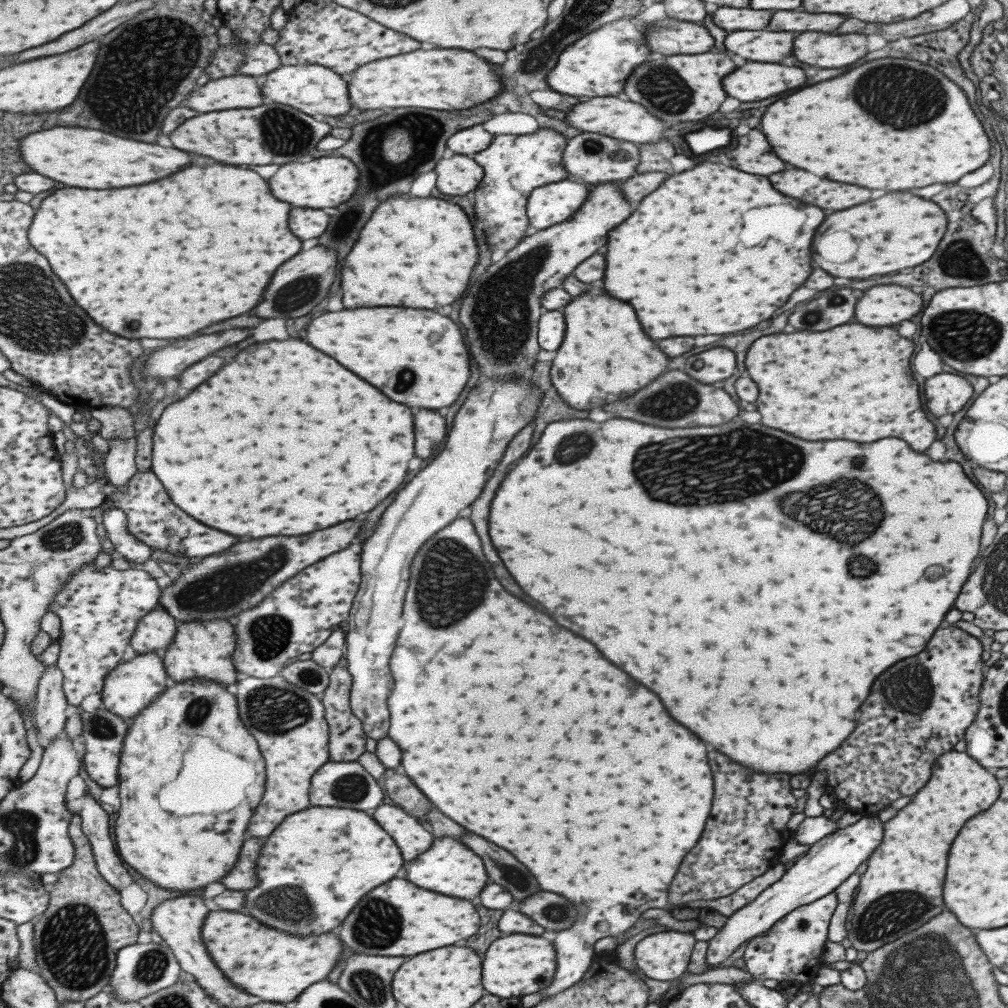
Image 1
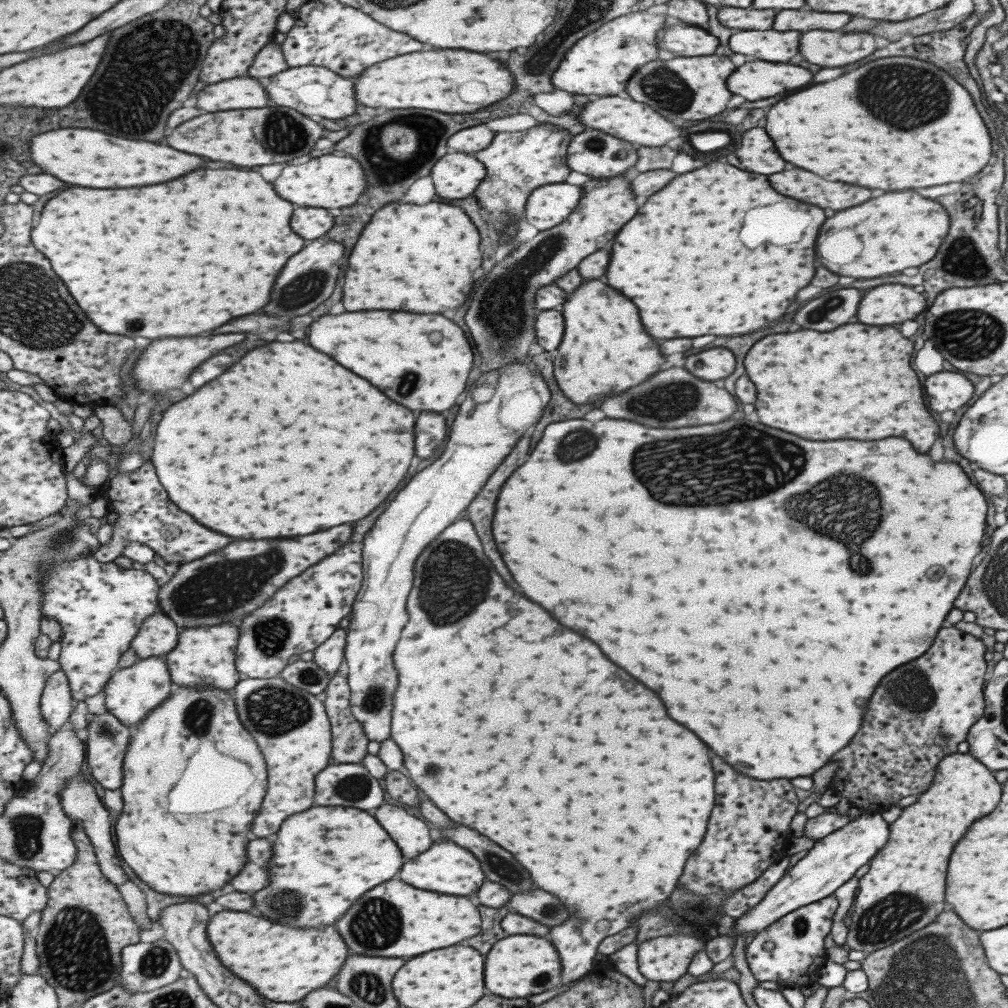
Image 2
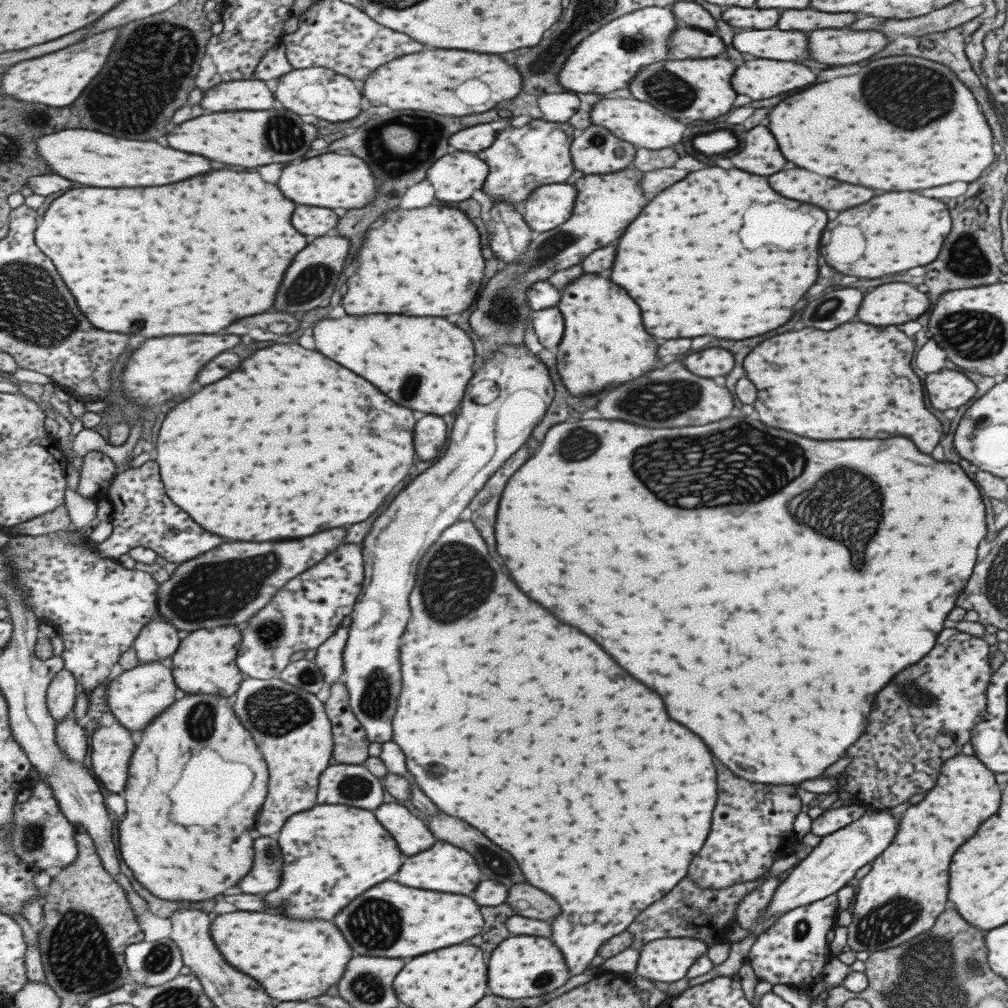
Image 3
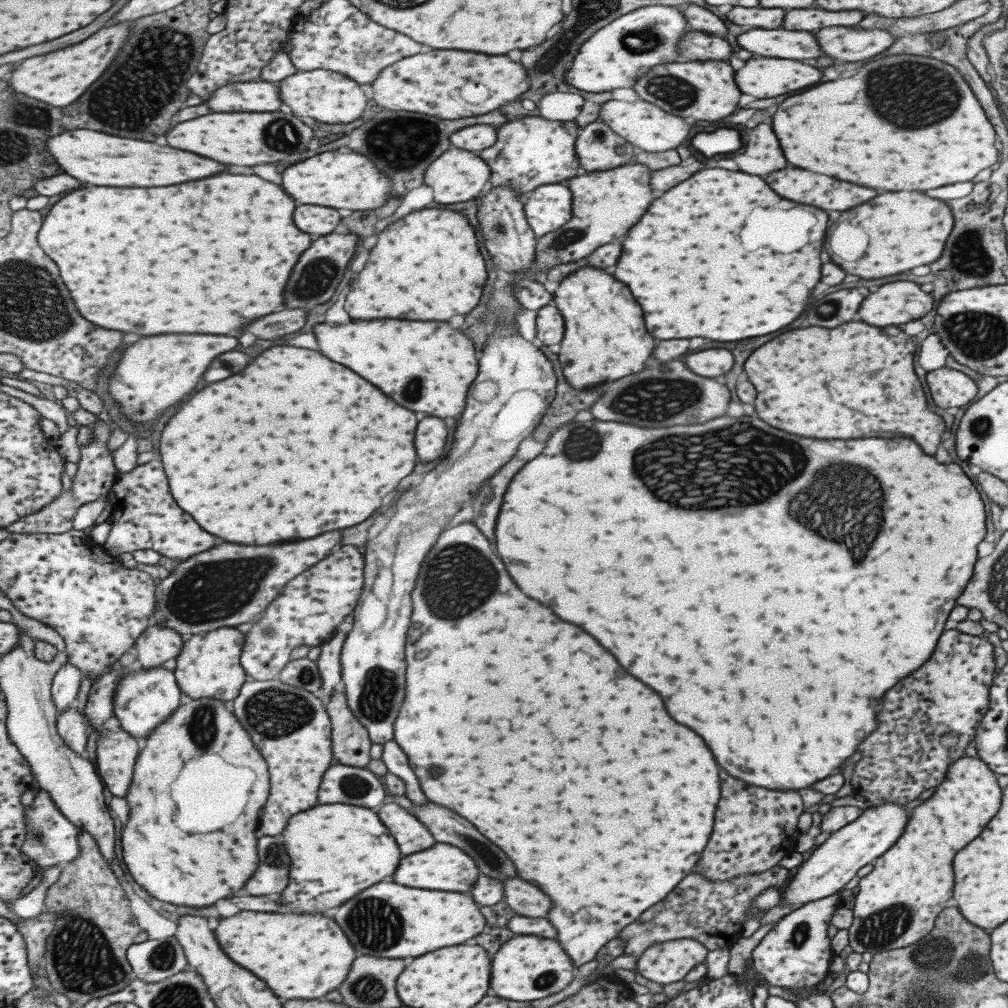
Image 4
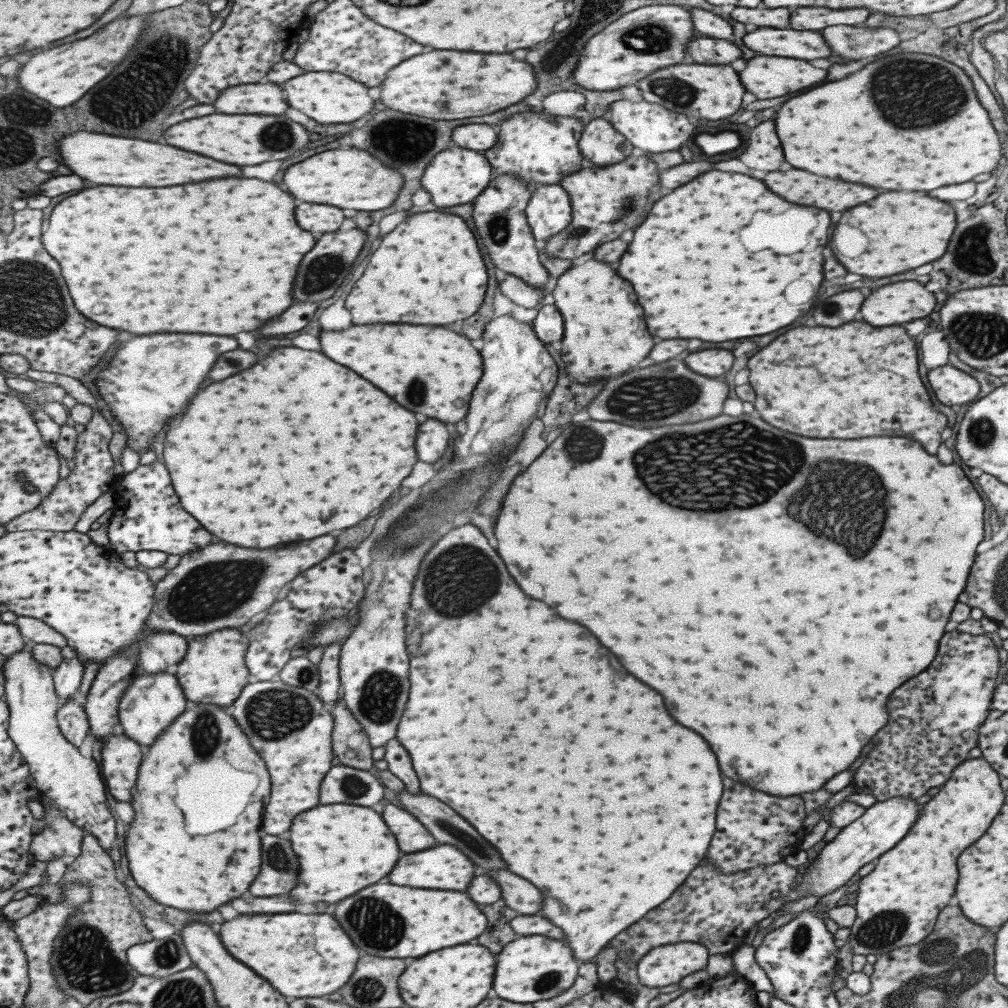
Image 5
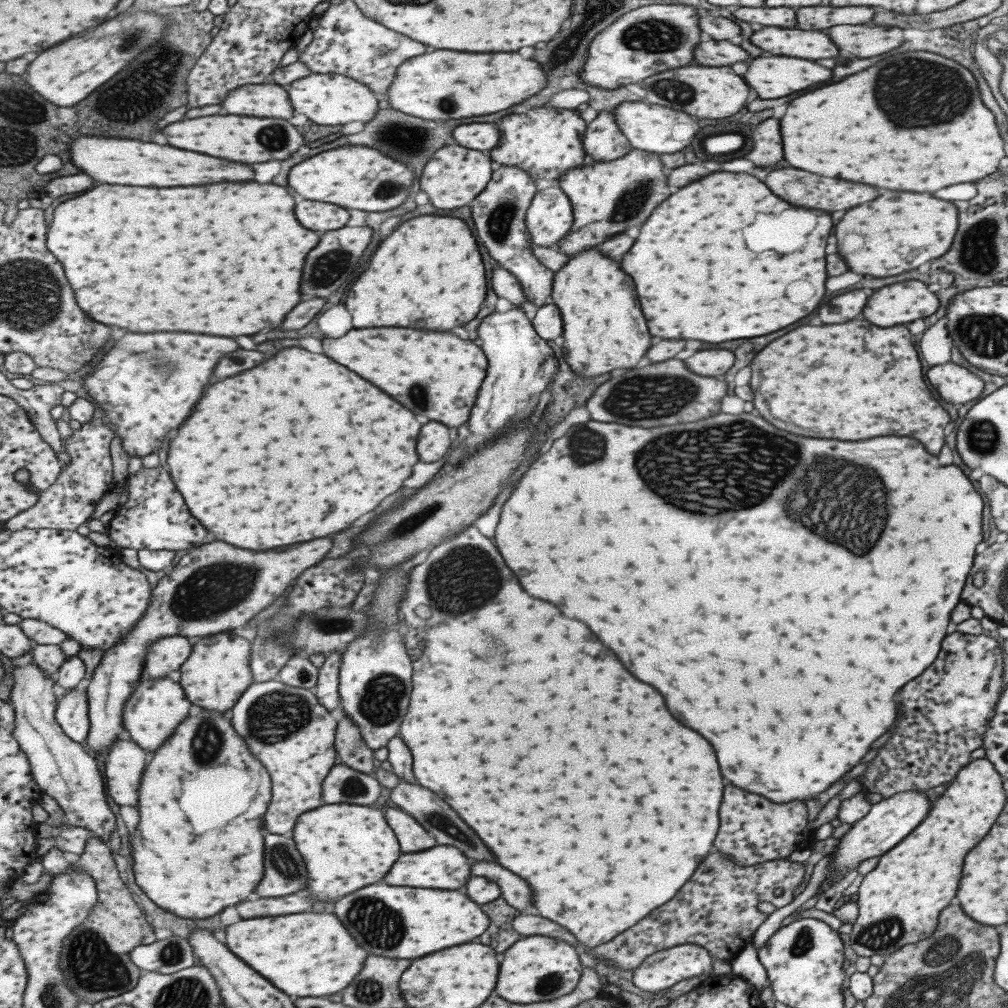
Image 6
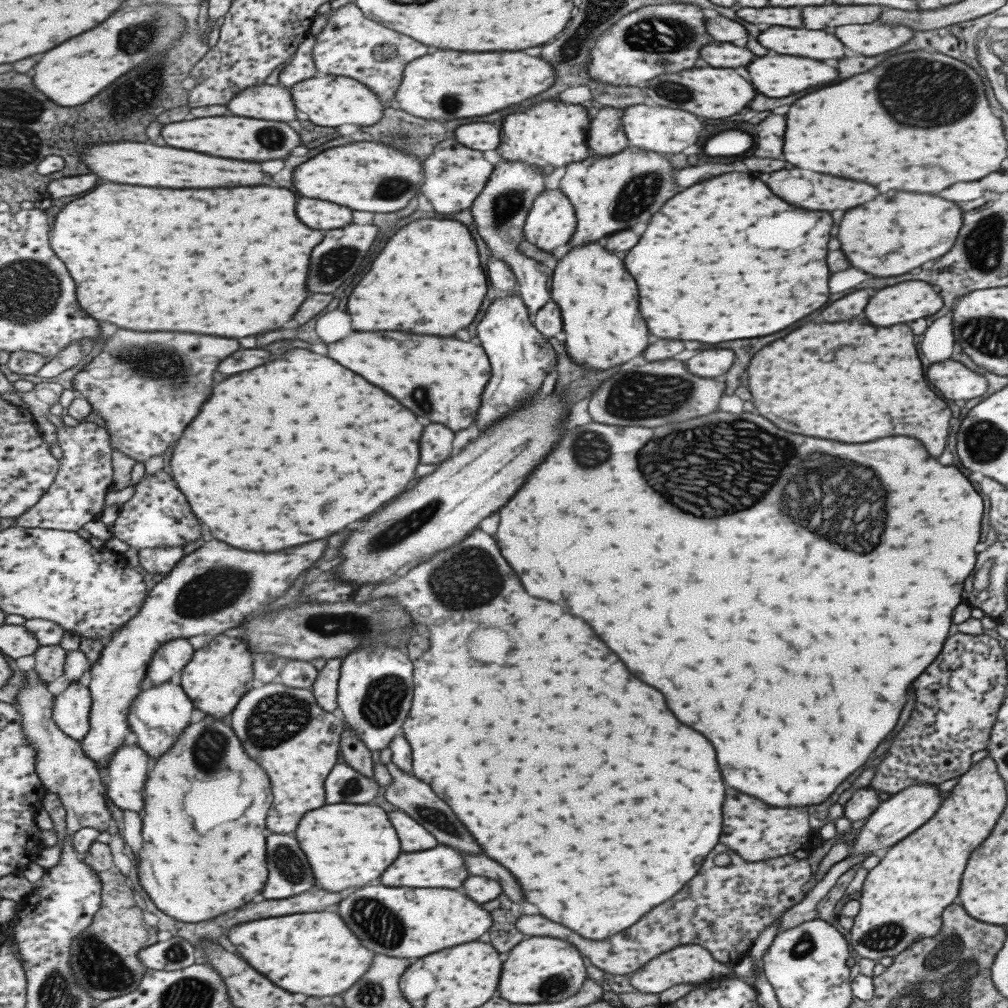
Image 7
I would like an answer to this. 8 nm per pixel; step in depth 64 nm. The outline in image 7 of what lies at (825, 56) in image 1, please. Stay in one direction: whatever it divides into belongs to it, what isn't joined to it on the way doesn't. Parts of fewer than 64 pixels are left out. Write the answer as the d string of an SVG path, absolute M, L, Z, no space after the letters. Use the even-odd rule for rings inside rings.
M859 24L859 26L837 26L833 34L843 42L845 48L857 54L875 56L903 46L913 34L907 26L891 24Z

